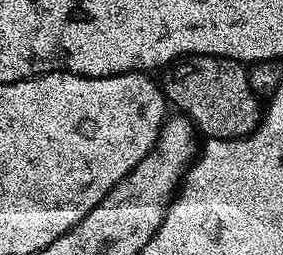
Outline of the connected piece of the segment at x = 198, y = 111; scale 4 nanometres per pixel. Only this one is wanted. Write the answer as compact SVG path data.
M182 56L162 69L161 87L168 105L177 107L207 140L248 136L261 119L261 100L251 91L247 68L220 56Z

